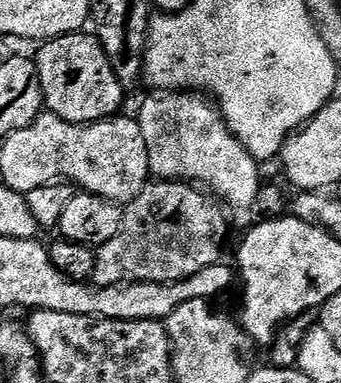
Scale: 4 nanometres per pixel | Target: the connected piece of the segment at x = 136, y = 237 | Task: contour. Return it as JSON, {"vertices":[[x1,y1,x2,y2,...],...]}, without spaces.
{"vertices":[[148,181,138,197,123,207,119,232,95,251,94,286,176,283,185,277,193,277,193,273,201,273,201,269,209,269,209,265,221,259,218,209,198,186,190,182]]}

